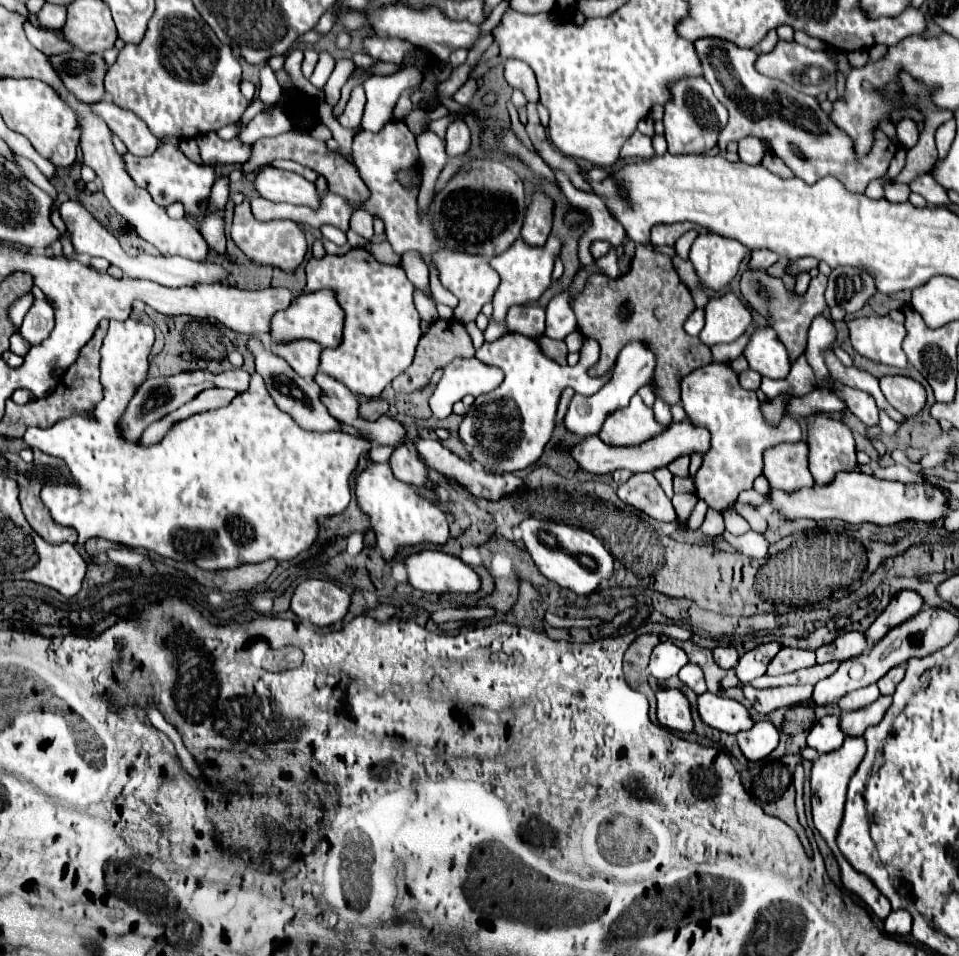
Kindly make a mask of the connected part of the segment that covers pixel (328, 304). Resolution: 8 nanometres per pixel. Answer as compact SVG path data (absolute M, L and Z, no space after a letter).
M321 289L315 293L307 293L299 297L293 305L289 305L285 311L275 313L271 319L273 323L273 337L277 341L293 341L299 337L309 337L317 341L321 347L339 347L343 337L343 323L345 323L345 311L337 301L337 293L331 289Z

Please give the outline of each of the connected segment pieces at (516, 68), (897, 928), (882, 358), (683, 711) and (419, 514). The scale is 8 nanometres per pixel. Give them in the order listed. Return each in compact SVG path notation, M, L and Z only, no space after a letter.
M507 59L505 61L505 79L513 89L521 89L525 93L527 101L537 103L537 99L539 99L537 81L535 81L533 69L527 67L527 63L523 63L519 59Z
M899 909L889 913L889 917L885 919L885 931L889 935L907 935L911 931L911 923L913 923L911 913L905 909Z
M863 317L849 321L847 327L853 349L863 357L899 369L907 367L907 357L901 349L907 335L903 325L889 317Z
M679 689L657 691L657 717L661 725L673 731L683 731L683 733L693 731L691 705Z
M373 463L363 473L359 473L355 477L355 491L363 513L377 519L377 547L381 549L385 559L391 559L405 545L443 545L447 541L449 525L443 511L435 503L429 503L425 497L421 497L411 485L395 479L387 463Z

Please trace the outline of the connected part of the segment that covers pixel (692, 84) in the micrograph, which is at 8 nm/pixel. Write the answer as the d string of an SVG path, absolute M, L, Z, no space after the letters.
M685 77L669 85L671 99L665 103L665 139L671 155L697 155L717 145L717 135L727 123L727 109L715 99L711 85L703 77Z

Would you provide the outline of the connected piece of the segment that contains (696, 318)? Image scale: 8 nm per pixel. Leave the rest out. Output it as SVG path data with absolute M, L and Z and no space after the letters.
M696 308L684 324L684 330L689 335L698 336L705 324L704 310Z

